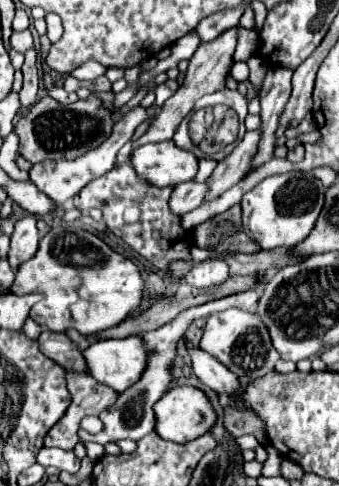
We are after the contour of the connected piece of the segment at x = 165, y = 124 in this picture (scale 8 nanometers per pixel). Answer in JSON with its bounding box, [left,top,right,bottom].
[133,27,237,145]

